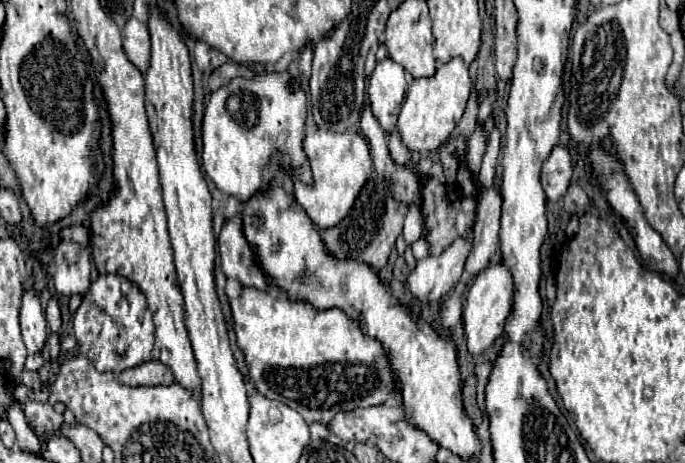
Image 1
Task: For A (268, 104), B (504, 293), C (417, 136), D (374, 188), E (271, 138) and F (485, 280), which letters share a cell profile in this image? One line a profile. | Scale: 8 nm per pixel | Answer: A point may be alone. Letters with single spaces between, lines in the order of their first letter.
A E
B F
C
D

